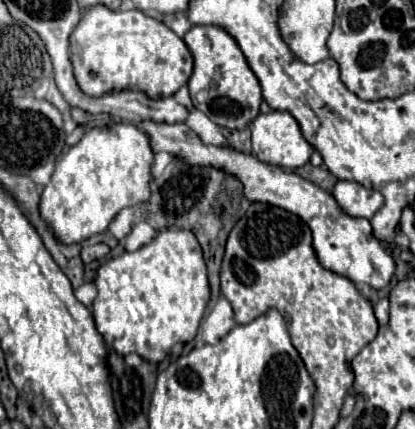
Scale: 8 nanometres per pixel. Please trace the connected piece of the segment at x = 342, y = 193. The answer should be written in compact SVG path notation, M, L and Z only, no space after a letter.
M339 180L333 188L333 196L349 216L361 216L371 220L373 214L383 206L383 196L377 190L367 190L365 186L357 182L345 182Z

